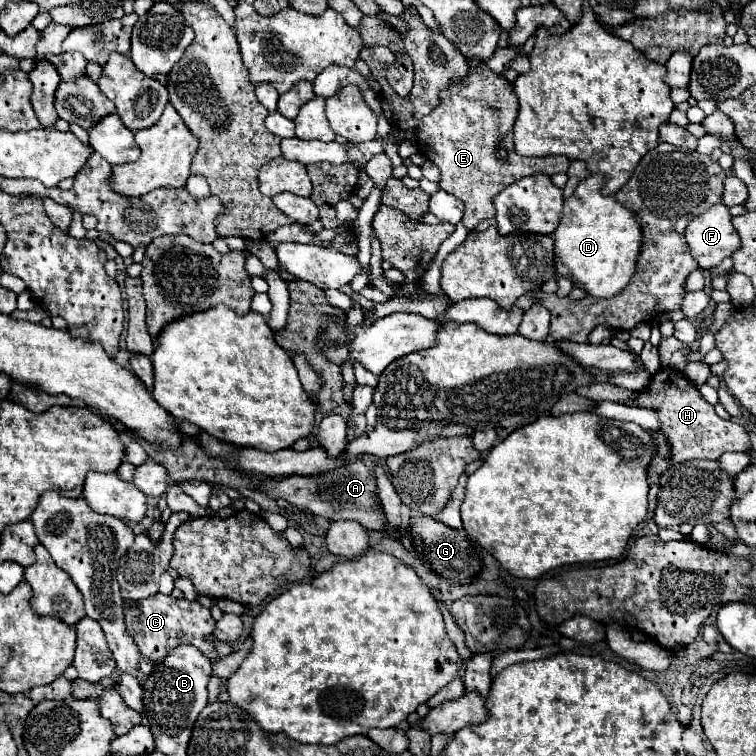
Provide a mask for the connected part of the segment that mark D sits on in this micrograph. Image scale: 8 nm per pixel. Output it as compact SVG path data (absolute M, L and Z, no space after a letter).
M590 175L578 183L574 195L564 201L564 213L552 239L556 273L572 279L576 287L596 299L610 299L612 295L618 295L634 275L642 245L642 231L628 209L618 205L616 199L600 193L602 185L602 175Z

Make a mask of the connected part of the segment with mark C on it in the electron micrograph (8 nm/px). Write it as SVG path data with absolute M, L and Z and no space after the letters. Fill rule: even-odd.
M156 593L152 597L142 599L138 603L138 609L136 609L136 603L132 601L132 605L124 611L124 623L126 623L126 631L132 635L136 647L140 649L142 657L152 661L154 665L164 663L164 657L170 655L170 651L174 647L180 647L180 645L194 645L210 661L218 661L220 659L220 655L216 653L214 643L210 641L216 621L212 619L210 609L200 605L198 601L174 599L170 595Z

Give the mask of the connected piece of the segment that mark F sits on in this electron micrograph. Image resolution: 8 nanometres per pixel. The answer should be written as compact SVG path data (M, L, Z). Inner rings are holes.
M718 203L712 205L706 213L694 217L686 227L686 243L700 269L712 269L720 265L722 259L730 257L740 247L740 237L732 227L732 217L728 213L728 207L724 203Z

